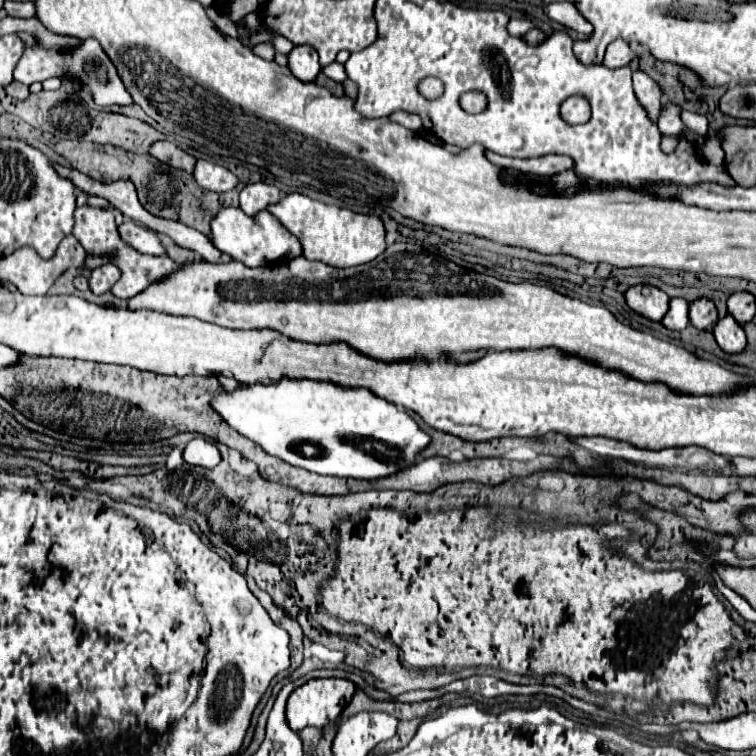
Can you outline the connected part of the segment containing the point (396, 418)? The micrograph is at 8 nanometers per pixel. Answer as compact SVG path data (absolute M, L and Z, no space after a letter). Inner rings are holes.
M279 378L271 384L239 384L233 392L223 390L209 402L211 408L241 436L259 444L265 452L285 460L287 464L305 468L315 474L377 480L385 478L415 462L415 456L431 442L417 422L399 406L381 400L367 388L347 388L327 380L293 380Z

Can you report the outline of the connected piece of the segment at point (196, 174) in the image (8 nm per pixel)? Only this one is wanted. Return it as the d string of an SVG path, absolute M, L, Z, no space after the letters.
M197 160L195 162L195 170L193 170L193 178L197 180L199 186L213 190L213 192L227 192L233 190L237 186L237 176L231 174L227 168L209 162L209 160Z

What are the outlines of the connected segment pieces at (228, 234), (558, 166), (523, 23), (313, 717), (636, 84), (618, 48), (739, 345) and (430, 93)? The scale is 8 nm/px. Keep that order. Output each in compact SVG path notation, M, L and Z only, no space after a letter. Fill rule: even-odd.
M221 208L221 212L217 212L211 220L211 234L213 234L213 244L221 252L229 254L235 260L245 262L249 268L301 256L299 240L291 236L291 232L287 232L283 224L267 210L261 210L257 216L251 218L241 208Z
M485 150L485 158L489 162L493 162L499 168L511 168L523 174L531 174L531 176L555 176L559 172L565 172L569 168L573 168L573 160L569 160L569 156L539 156L539 158L529 158L529 160L517 160L517 158L507 158L507 156L499 156L495 152Z
M513 18L511 22L509 22L509 34L511 36L525 36L525 32L527 30L531 30L533 26L539 26L537 22L531 22L531 20L521 20L521 18Z
M323 678L323 680L309 680L303 686L295 688L287 700L287 722L289 726L299 732L305 726L317 726L325 728L327 724L333 724L337 716L345 710L345 706L351 702L353 692L357 686L351 680L341 678Z
M637 70L637 72L633 72L633 88L635 88L641 104L647 108L649 116L653 116L653 120L657 120L659 108L661 108L661 96L663 96L661 86L649 74Z
M615 40L607 46L605 52L605 66L609 68L617 68L617 66L625 66L635 58L635 52L623 42L623 40Z
M731 314L717 320L717 324L713 326L713 334L715 334L715 340L721 346L721 350L725 350L729 354L741 352L747 346L745 332Z
M425 78L421 82L421 94L425 98L435 98L435 96L441 94L441 90L443 90L443 84L437 78Z

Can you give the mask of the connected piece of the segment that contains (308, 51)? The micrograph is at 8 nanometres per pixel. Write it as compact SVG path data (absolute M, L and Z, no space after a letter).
M295 46L287 58L289 58L287 66L289 66L291 74L303 82L315 80L315 76L321 70L317 50L311 46Z

